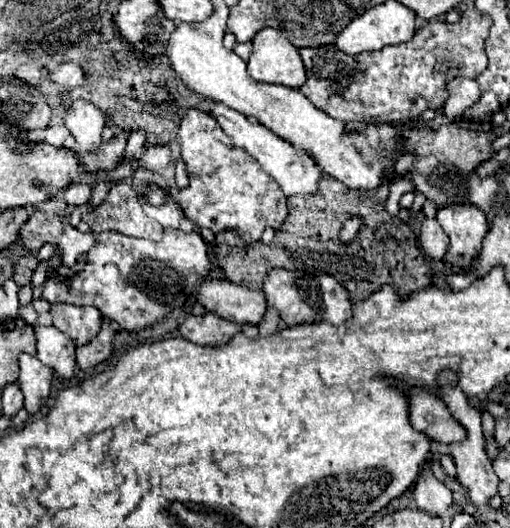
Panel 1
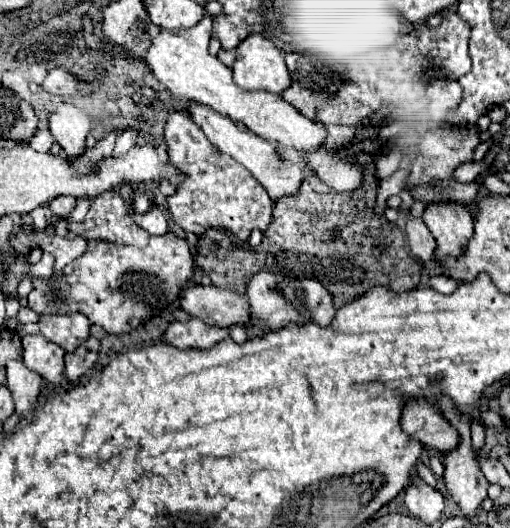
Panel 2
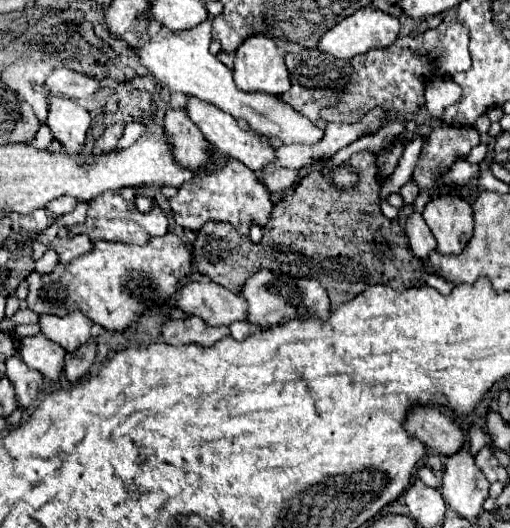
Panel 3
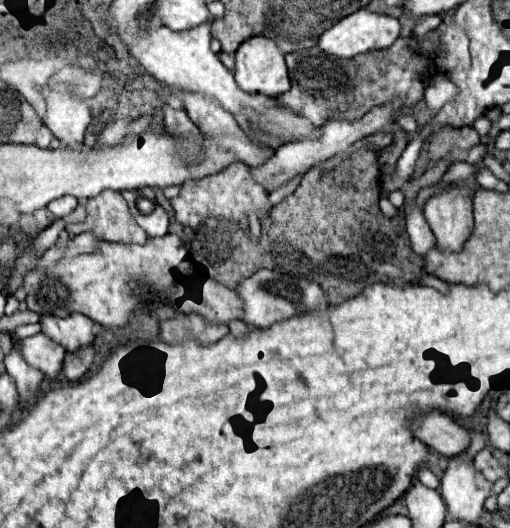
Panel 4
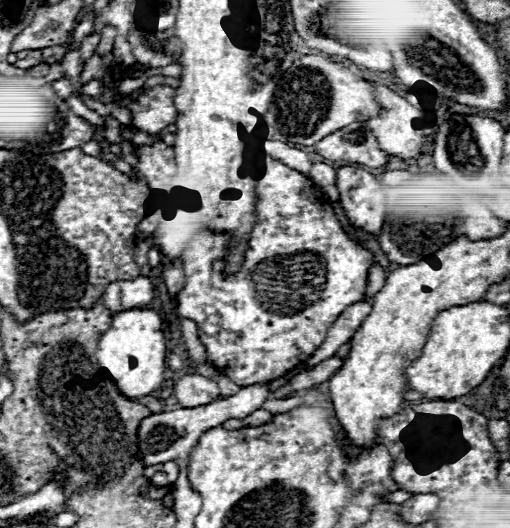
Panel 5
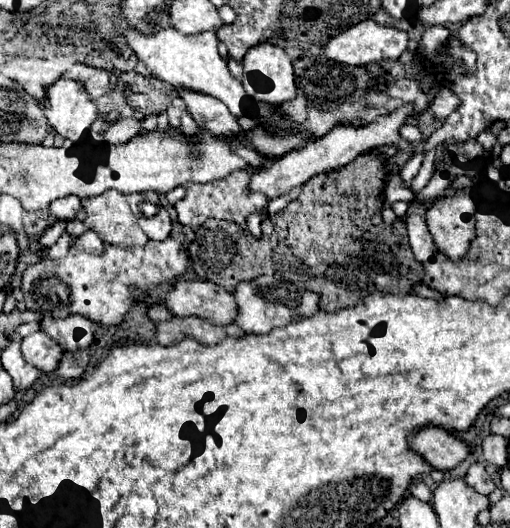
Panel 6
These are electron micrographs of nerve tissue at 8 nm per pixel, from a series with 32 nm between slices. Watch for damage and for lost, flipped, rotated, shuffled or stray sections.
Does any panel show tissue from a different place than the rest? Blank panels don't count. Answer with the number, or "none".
5

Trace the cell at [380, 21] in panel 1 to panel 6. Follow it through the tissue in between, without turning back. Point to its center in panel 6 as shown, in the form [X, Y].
[368, 43]

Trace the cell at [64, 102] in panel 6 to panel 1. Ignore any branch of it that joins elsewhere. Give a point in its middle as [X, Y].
[85, 122]

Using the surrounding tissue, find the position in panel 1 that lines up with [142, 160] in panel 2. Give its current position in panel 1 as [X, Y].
[157, 152]

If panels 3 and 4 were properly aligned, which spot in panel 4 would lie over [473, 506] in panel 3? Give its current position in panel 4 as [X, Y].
[473, 506]

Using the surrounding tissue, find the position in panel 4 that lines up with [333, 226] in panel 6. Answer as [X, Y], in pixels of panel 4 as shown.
[331, 217]

